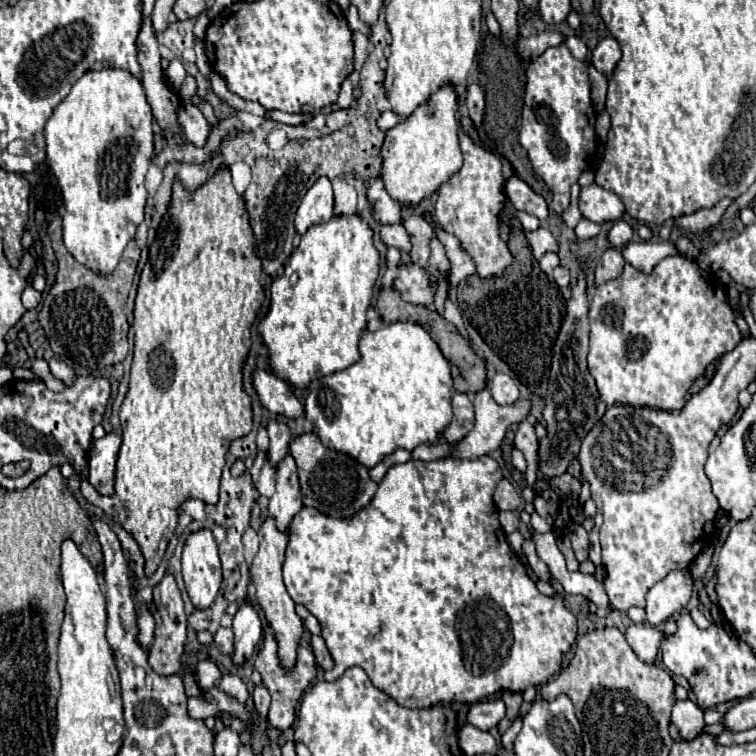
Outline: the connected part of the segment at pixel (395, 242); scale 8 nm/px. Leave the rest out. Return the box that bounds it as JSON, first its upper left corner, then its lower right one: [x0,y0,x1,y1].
[376,223,410,251]

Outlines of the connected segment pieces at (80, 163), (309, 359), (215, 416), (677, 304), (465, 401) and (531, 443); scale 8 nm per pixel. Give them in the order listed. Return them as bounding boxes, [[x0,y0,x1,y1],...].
[[44,69,154,277],[258,217,380,389],[80,167,264,575],[588,255,742,411],[444,393,474,443],[514,421,538,487]]

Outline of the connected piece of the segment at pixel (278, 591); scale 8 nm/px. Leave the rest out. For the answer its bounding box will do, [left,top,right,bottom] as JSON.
[250,517,304,671]

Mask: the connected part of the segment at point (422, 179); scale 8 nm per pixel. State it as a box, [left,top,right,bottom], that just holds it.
[380,85,462,205]

